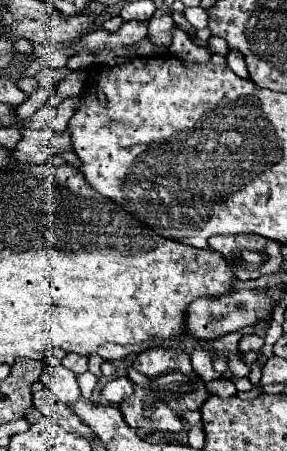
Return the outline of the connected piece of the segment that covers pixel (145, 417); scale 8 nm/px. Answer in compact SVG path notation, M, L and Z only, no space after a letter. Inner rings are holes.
M169 372L163 376L157 376L151 380L151 386L135 386L135 392L131 398L119 402L123 416L127 418L129 426L139 434L151 434L155 430L163 432L179 432L183 428L181 414L187 410L199 410L201 404L209 398L205 390L205 382L195 374L181 374L181 372Z

